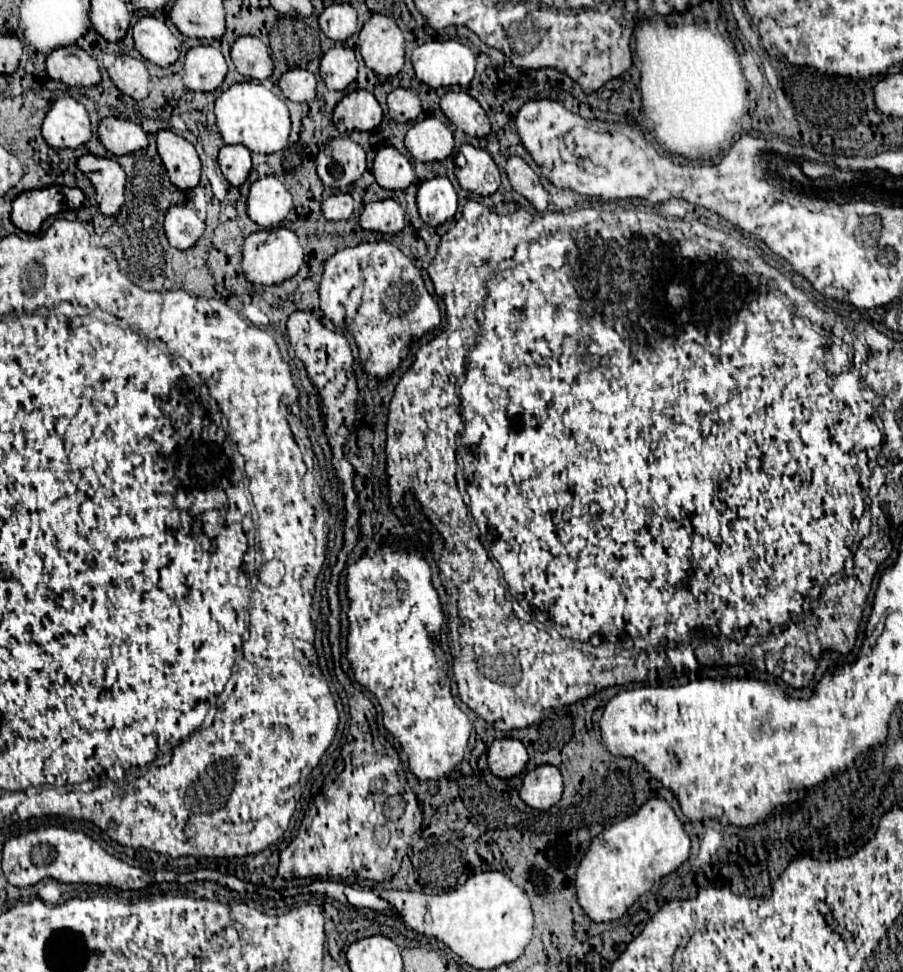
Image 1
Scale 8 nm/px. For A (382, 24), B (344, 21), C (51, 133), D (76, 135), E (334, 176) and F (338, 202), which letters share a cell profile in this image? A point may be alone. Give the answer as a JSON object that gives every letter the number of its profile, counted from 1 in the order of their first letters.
{"A":1,"B":2,"C":3,"D":3,"E":4,"F":5}

